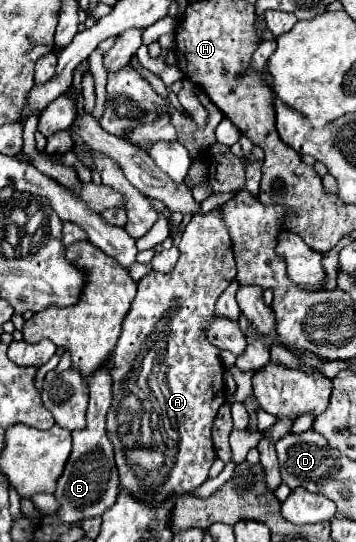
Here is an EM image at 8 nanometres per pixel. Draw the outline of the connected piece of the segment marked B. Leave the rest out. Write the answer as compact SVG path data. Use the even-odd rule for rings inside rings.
M109 365L107 369L99 369L95 377L91 377L89 385L91 397L89 397L89 409L87 409L87 427L81 431L73 431L73 451L67 459L67 465L57 479L55 499L61 503L57 511L57 519L63 523L77 523L89 517L103 515L119 495L119 473L115 467L113 457L113 445L107 437L105 429L105 417L111 405L111 375Z

